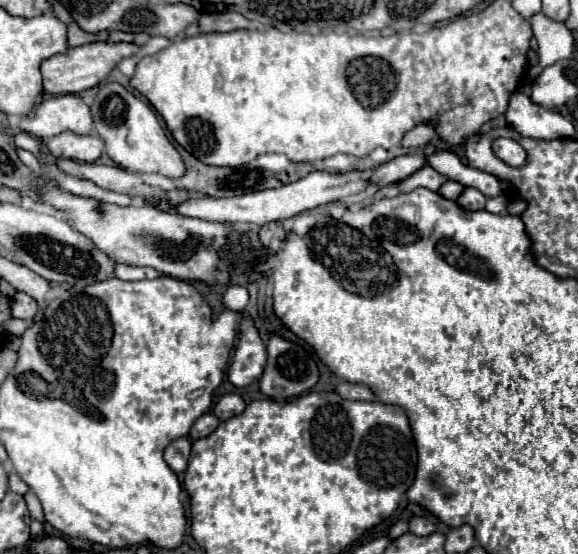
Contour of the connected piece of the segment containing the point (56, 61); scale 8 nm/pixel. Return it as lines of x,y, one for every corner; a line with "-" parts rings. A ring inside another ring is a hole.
94,42
94,44
84,44
78,48
70,48
64,54
56,54
48,60
42,62
40,72
42,72
42,92
44,94
78,94
82,90
98,86
106,76
112,72
112,68
122,60
132,54
136,54
140,48
136,44
112,44
112,42

